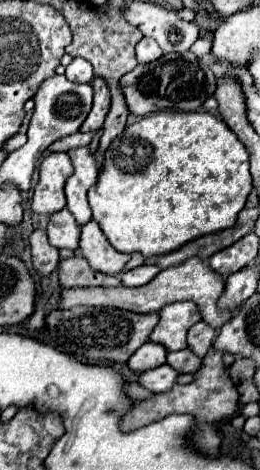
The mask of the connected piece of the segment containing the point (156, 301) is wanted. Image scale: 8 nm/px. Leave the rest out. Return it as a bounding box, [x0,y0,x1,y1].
[59,257,231,329]

